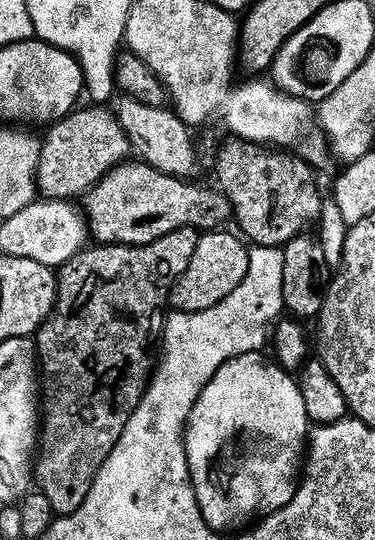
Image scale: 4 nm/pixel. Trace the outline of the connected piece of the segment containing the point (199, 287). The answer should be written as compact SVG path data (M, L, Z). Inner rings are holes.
M205 233L197 246L197 253L192 255L192 261L183 277L173 287L170 295L170 306L181 312L205 312L221 304L241 282L247 277L250 248L236 234ZM197 266L205 267L196 275Z

